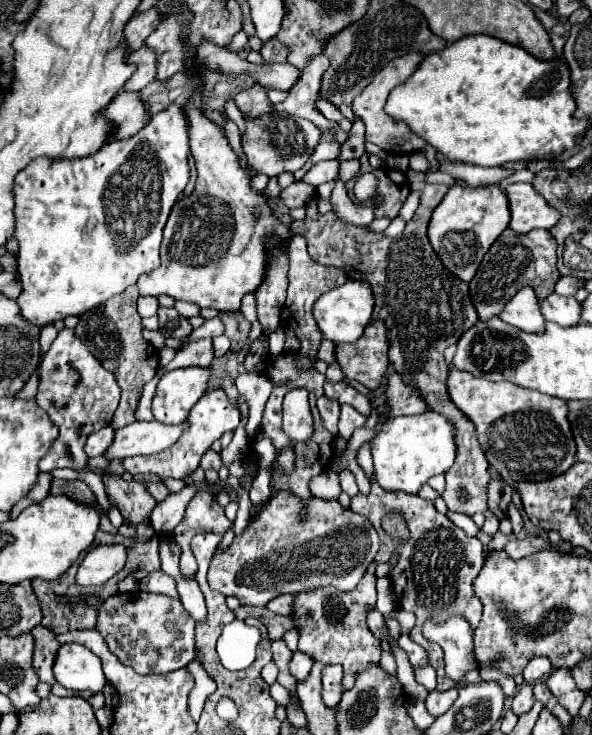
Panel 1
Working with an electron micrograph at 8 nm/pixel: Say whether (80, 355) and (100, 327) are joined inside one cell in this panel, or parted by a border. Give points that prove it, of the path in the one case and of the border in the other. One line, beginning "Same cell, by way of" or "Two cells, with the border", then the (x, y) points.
Two cells, with the border (74, 329), (79, 339), (103, 364), (103, 367), (114, 372), (122, 391)

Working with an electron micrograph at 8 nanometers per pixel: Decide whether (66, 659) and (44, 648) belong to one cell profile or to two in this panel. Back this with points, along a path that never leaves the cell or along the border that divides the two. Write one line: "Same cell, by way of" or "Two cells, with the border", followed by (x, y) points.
Two cells, with the border (60, 646), (53, 667), (55, 679), (65, 689), (91, 691), (94, 694)

